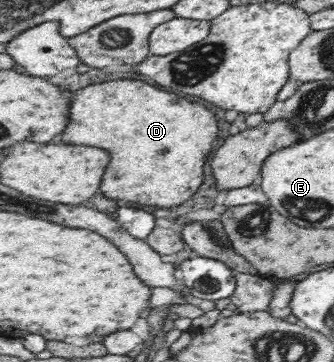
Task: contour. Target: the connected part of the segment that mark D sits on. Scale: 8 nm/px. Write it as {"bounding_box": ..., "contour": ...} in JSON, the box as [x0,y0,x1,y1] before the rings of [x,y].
{"bounding_box":[61,78,218,208],"contour":[[[125,78],[89,85],[75,91],[69,101],[69,120],[61,142],[75,146],[95,146],[109,152],[111,158],[101,182],[101,192],[105,198],[156,208],[172,208],[183,204],[202,184],[203,164],[207,162],[217,138],[218,122],[213,112],[145,81]]]}

